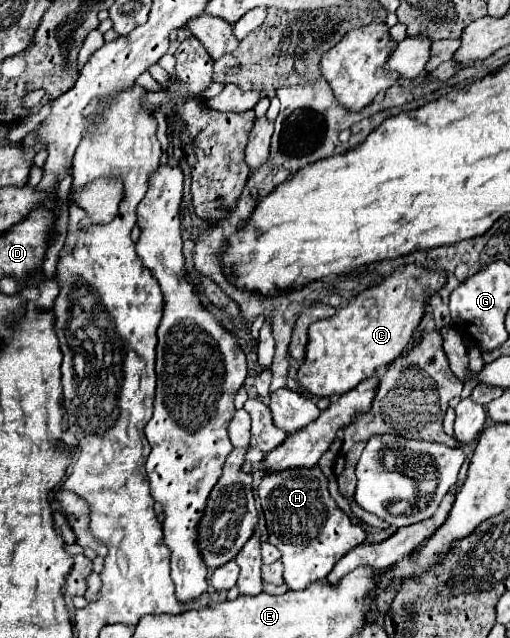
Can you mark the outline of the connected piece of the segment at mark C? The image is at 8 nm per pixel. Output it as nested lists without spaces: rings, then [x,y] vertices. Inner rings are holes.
[[[413,265],[399,267],[379,285],[353,297],[347,307],[337,309],[333,317],[311,323],[305,359],[297,369],[299,387],[315,397],[343,395],[387,367],[409,345],[413,331],[419,327],[425,313],[429,295],[443,283],[443,271],[429,271]],[[411,289],[419,289],[419,299]]]

